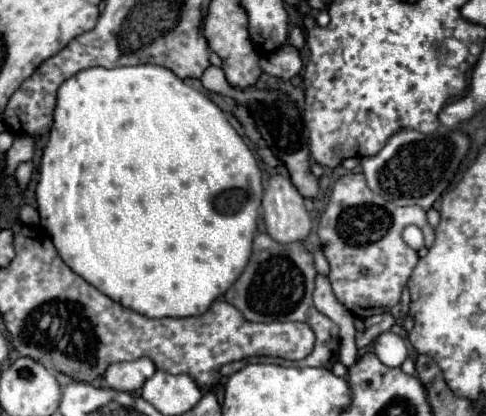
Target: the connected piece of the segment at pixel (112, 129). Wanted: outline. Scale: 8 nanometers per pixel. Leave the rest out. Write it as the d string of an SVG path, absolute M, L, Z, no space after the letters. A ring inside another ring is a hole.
M135 65L135 67L89 67L69 81L65 81L57 91L57 105L53 111L53 127L49 133L49 143L41 157L39 183L37 183L37 209L41 215L41 225L51 235L59 257L81 275L89 285L99 289L109 299L121 303L123 307L145 315L145 317L193 317L209 309L209 305L221 297L233 281L241 275L249 261L253 237L257 233L257 215L261 207L261 171L251 149L245 145L241 135L231 127L225 113L201 91L185 85L175 73L159 65Z

